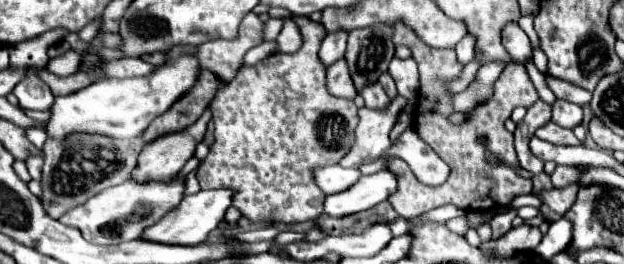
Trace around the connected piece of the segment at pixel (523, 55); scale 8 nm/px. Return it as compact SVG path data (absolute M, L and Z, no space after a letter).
M507 24L503 28L503 46L517 64L527 64L529 60L533 60L531 42L527 34L519 28L519 24Z

